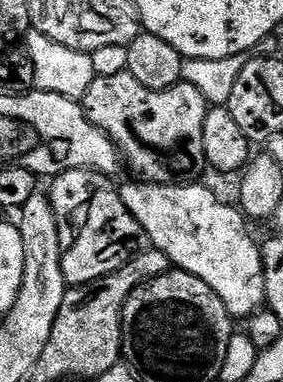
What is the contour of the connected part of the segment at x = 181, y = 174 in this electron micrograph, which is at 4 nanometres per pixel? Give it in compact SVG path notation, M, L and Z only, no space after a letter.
M118 73L117 75L105 75L104 77L96 77L93 83L89 83L89 91L85 91L85 95L81 98L83 114L89 119L89 123L96 125L99 130L105 135L109 135L109 139L119 148L119 152L125 162L126 168L132 169L136 173L138 180L143 183L152 185L185 185L195 183L200 180L199 177L203 173L203 169L208 168L207 160L205 159L205 146L201 144L201 131L205 128L205 115L208 111L207 100L205 95L201 95L201 91L197 91L197 87L186 83L175 84L165 90L149 90L141 85L134 78L134 75L126 73Z

